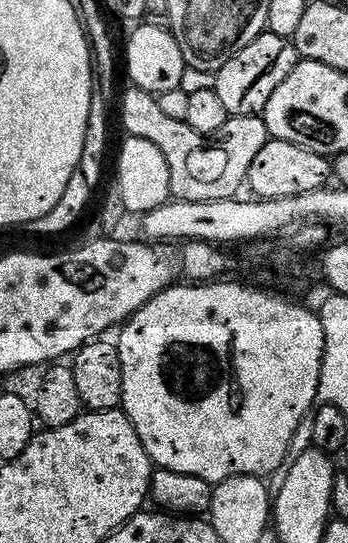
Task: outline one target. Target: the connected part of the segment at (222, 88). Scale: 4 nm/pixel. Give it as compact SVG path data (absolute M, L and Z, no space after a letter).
M270 31L261 32L254 42L242 46L230 62L223 64L214 73L214 87L221 100L222 106L226 106L229 116L255 116L263 113L270 94L290 74L290 70L297 62L296 48L292 45L291 39L286 36L279 36Z

